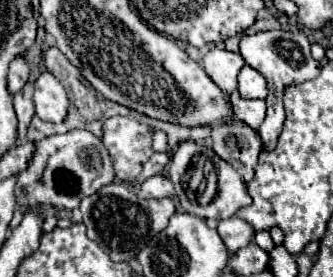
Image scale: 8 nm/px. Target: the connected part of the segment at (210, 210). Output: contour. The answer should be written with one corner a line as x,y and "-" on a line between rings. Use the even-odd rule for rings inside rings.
193,140
181,142
179,148
175,150
175,154
171,156
171,166
169,166
169,178
175,186
177,198
183,206
185,212
195,214
199,218
231,218
235,216
235,212
243,206
251,204
251,196
247,194
247,186
243,182
243,178
239,176
239,172
225,162
223,158
219,158
211,148
199,146
-
215,176
215,194
211,194
211,178

